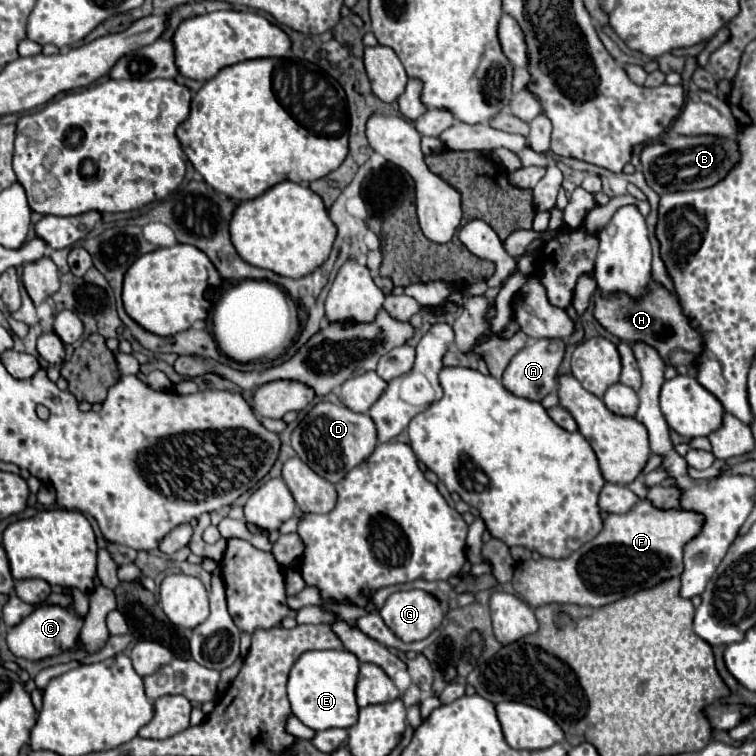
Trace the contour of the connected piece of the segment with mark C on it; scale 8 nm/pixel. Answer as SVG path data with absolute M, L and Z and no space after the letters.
M36 607L26 619L22 619L18 625L14 625L8 635L8 647L16 657L28 659L28 661L40 661L50 655L58 655L60 651L66 651L74 647L78 641L78 631L82 627L82 619L76 613L70 613L64 607Z

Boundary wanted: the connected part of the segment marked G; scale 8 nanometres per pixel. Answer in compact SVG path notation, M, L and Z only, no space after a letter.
M408 589L392 593L380 609L380 617L394 635L404 643L412 643L426 639L434 629L438 629L444 613L434 595L420 589Z

